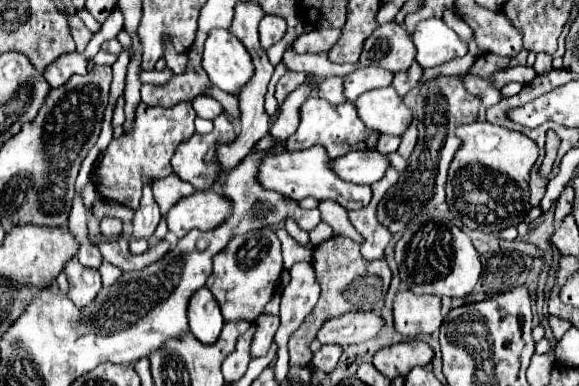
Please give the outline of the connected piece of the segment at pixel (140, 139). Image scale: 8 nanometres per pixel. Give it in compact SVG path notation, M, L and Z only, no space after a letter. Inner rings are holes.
M189 102L177 104L173 108L139 104L133 130L127 136L123 134L121 138L111 140L109 148L103 152L97 164L95 186L99 194L105 196L107 200L117 200L123 206L137 210L143 182L149 178L155 180L173 174L171 168L173 152L177 150L179 142L185 142L185 138L191 138L191 134L195 132L193 120L195 120L195 110Z

